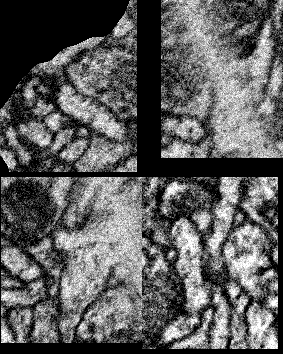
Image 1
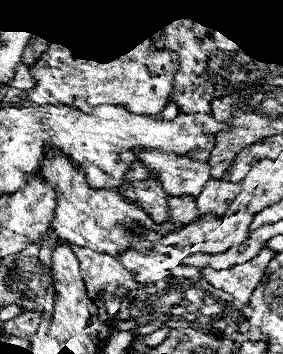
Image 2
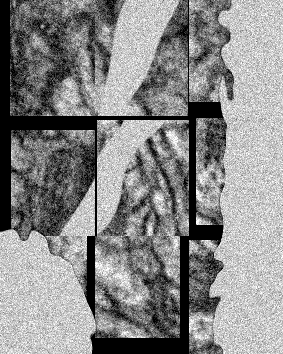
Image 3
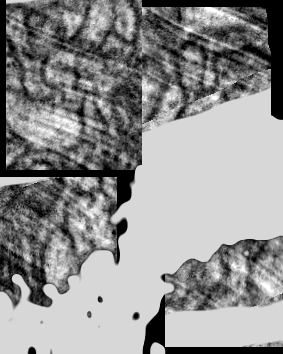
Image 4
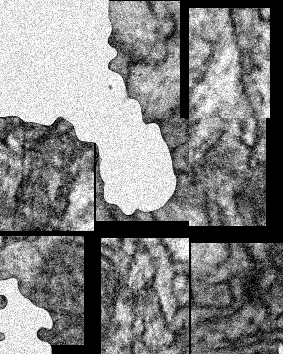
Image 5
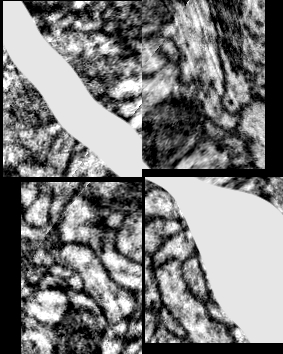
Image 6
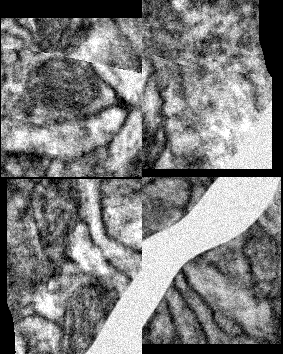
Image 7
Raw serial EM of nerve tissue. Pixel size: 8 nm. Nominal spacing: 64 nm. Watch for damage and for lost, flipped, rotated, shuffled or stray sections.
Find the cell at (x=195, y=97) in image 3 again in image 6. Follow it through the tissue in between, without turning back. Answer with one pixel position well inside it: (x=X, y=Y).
(x=146, y=129)

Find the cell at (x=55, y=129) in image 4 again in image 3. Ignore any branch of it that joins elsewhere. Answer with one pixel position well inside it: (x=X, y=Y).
(x=109, y=267)

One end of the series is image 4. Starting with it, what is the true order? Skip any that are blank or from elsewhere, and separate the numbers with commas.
4, 5, 2, 3, 7, 1, 6

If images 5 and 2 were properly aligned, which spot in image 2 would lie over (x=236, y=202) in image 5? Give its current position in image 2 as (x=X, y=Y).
(x=234, y=128)

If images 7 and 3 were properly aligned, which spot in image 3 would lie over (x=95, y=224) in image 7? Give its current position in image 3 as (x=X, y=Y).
(x=86, y=84)

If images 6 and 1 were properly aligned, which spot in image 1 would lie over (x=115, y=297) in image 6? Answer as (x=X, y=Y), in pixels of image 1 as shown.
(x=195, y=292)

